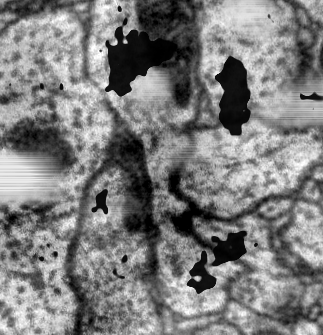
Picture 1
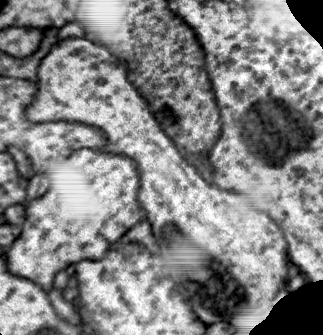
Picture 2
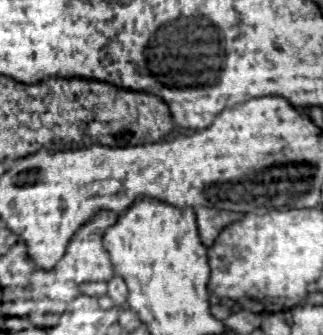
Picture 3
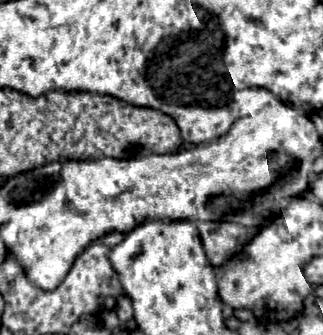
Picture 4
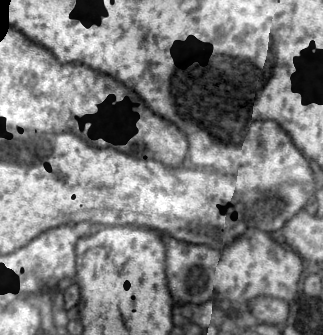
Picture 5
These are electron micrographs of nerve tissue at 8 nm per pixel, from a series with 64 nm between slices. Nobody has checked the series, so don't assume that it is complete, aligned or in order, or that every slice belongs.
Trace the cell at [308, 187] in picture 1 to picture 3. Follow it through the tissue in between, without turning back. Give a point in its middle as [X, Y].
[128, 319]

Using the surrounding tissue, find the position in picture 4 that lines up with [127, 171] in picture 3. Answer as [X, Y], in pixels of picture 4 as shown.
[133, 183]

